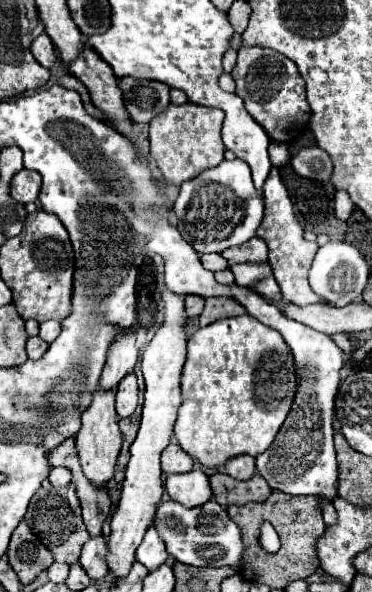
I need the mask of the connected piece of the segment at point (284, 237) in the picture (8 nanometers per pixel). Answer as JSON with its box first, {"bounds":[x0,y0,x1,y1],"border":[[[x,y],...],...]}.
{"bounds":[257,168,319,306],"border":[[[271,168],[269,178],[263,184],[263,198],[265,198],[265,218],[257,230],[257,236],[263,238],[269,246],[269,264],[273,268],[277,284],[281,286],[283,300],[297,304],[297,306],[307,306],[307,304],[319,302],[317,294],[311,292],[309,282],[307,282],[307,272],[309,272],[309,266],[311,266],[319,246],[317,246],[317,242],[307,242],[303,238],[303,228],[299,226],[299,222],[295,218],[291,198],[279,178],[277,168]]]}

